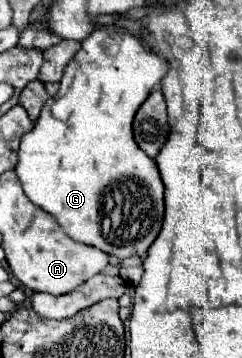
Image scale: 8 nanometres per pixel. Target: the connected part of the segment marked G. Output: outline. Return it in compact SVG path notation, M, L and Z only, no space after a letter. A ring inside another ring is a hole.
M106 26L96 28L68 62L56 96L44 104L34 128L20 140L16 172L26 196L56 216L68 236L120 260L134 254L144 256L162 228L164 182L156 162L140 152L132 134L132 122L140 104L162 82L166 72L168 62L146 48L132 32L108 30L106 36ZM126 178L140 180L148 188L154 208L140 218L140 224L132 224L128 234L116 234L112 242L102 234L102 192L106 186Z

